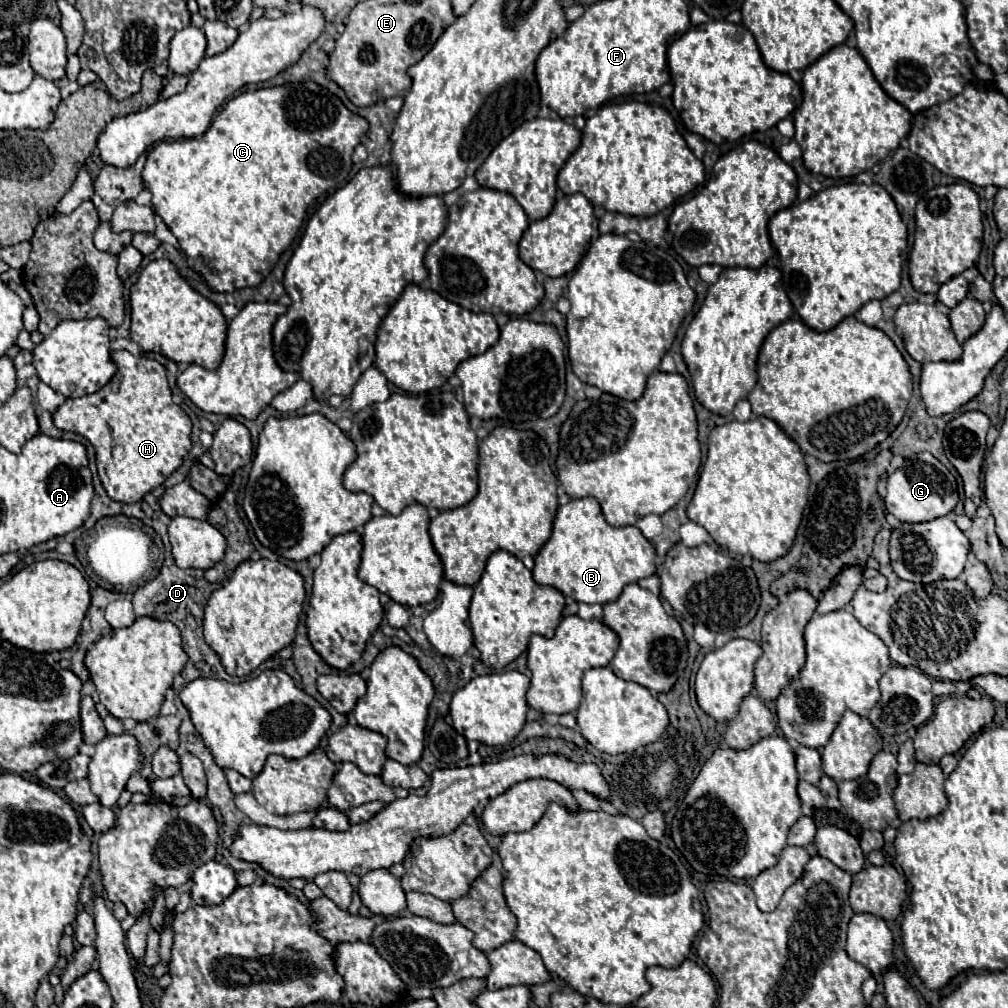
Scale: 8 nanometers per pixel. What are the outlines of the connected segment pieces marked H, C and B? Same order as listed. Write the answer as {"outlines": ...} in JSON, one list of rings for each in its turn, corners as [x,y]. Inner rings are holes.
{"outlines":[[[[127,350],[111,352],[111,360],[117,366],[115,376],[95,394],[81,398],[67,398],[53,414],[53,424],[59,430],[75,432],[91,442],[95,448],[97,474],[103,482],[107,496],[115,502],[141,502],[147,492],[161,486],[163,480],[181,466],[183,456],[191,448],[191,420],[189,416],[171,400],[171,390],[167,386],[167,370],[157,360],[139,354],[133,356]]],[[[297,82],[297,84],[275,86],[275,88],[261,88],[255,92],[243,92],[227,102],[227,106],[213,118],[213,126],[209,126],[209,130],[203,136],[173,140],[173,142],[159,142],[147,154],[147,162],[141,172],[141,180],[153,196],[151,204],[153,204],[155,214],[161,216],[163,222],[167,224],[167,228],[175,234],[183,254],[187,258],[195,258],[195,256],[203,258],[209,272],[215,276],[221,276],[221,292],[231,294],[241,288],[257,288],[263,282],[263,278],[267,278],[267,274],[273,270],[275,262],[279,260],[281,252],[291,246],[295,234],[299,232],[299,228],[307,216],[309,206],[315,204],[325,192],[329,192],[331,186],[341,186],[347,180],[349,170],[353,166],[351,154],[353,154],[355,146],[361,142],[361,134],[367,132],[367,128],[369,128],[369,124],[365,122],[365,118],[349,112],[335,94],[331,94],[329,90],[321,88],[315,82]]],[[[595,498],[571,500],[559,506],[553,534],[535,556],[533,580],[541,586],[553,586],[575,602],[607,604],[617,600],[627,584],[655,574],[655,548],[635,528],[613,528],[605,522]]]]}

